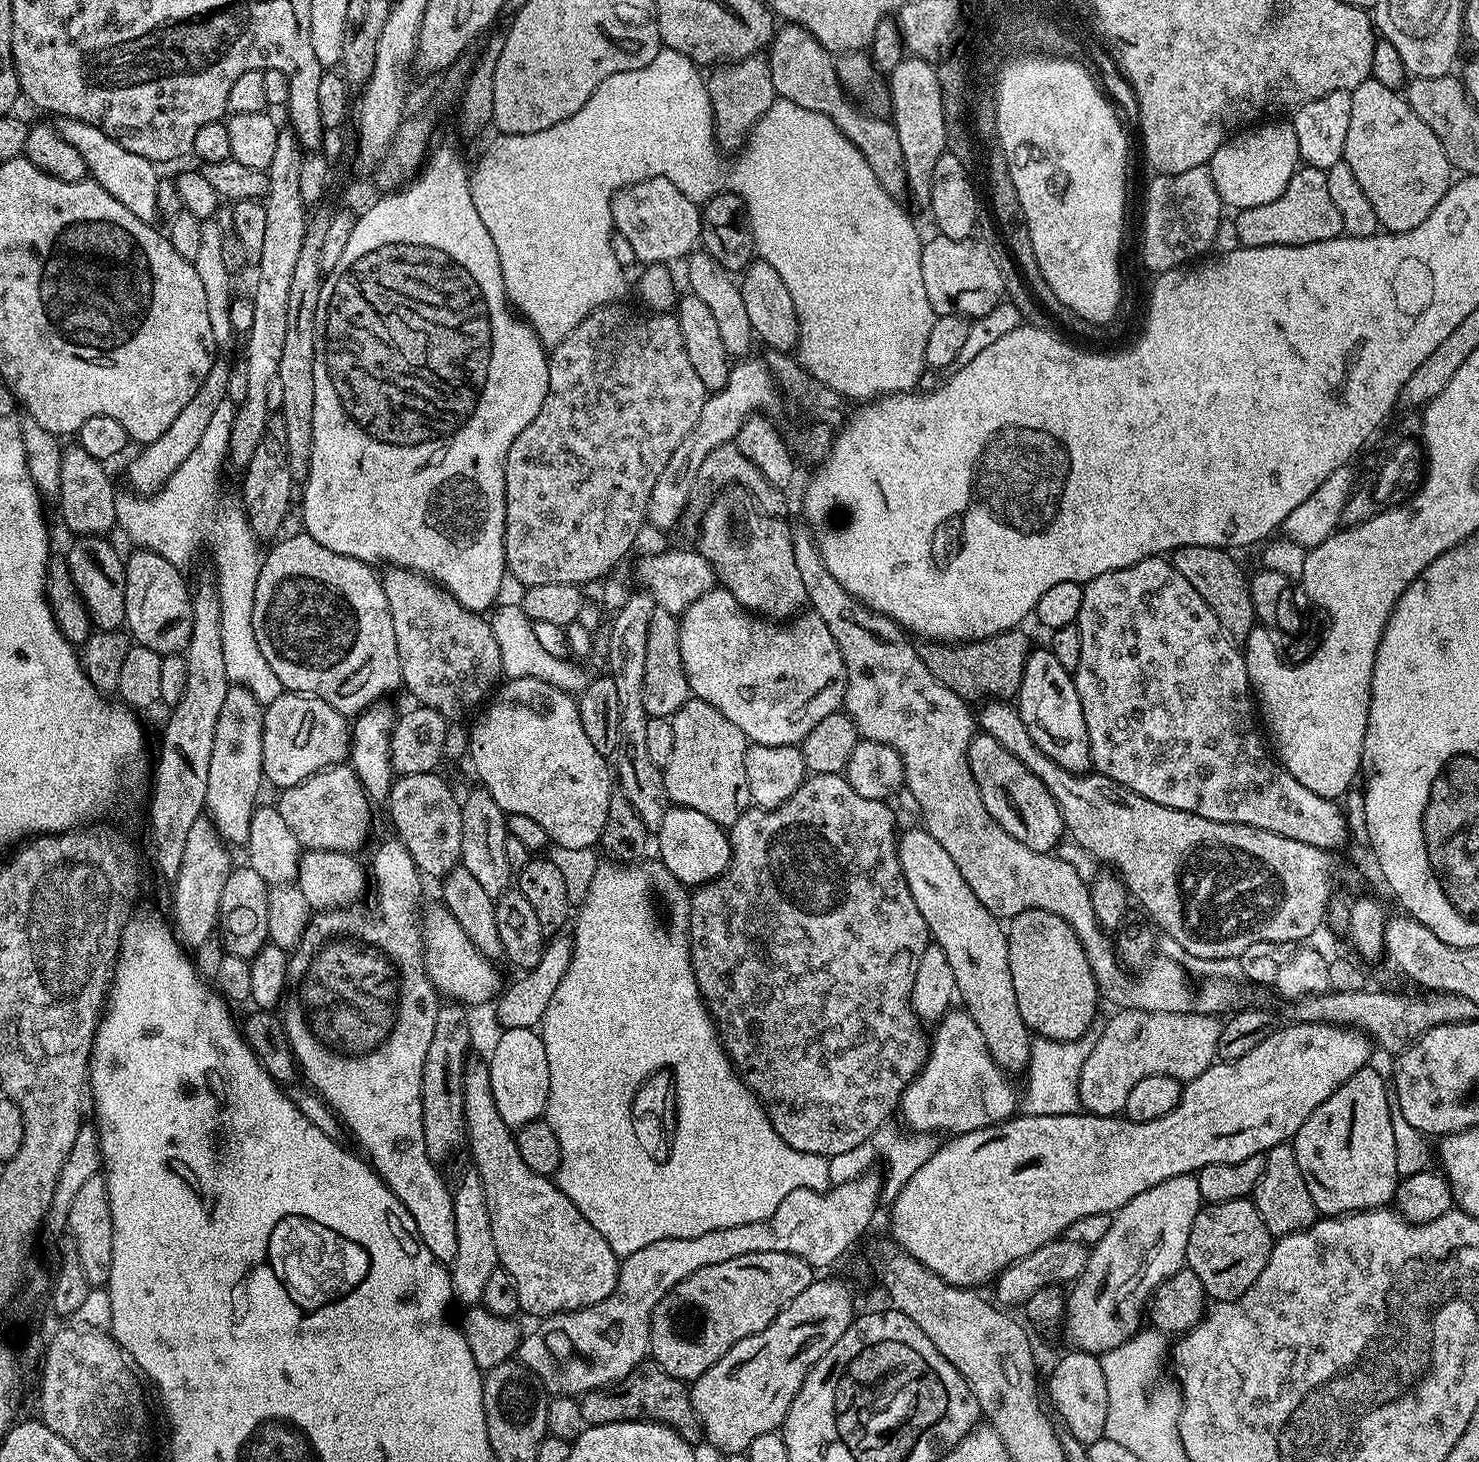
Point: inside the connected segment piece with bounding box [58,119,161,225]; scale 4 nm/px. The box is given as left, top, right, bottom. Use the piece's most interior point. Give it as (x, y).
(132, 179)

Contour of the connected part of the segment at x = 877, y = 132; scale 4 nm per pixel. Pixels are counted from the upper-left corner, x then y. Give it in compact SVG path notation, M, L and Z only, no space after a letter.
M784 22L772 37L766 59L779 99L794 102L794 106L806 106L806 110L818 110L818 114L826 114L826 118L834 121L838 130L842 130L842 134L858 146L862 158L866 158L870 170L874 170L874 178L882 182L882 190L886 190L886 194L900 198L907 193L906 158L902 158L902 145L898 143L896 128L891 119L884 117L883 120L880 114L869 114L850 102L836 73L833 53L826 51L802 26Z

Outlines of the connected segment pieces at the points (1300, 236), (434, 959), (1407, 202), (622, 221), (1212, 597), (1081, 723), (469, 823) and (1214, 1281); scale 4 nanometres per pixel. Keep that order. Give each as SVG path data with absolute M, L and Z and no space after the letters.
M1297 167L1286 190L1274 198L1274 202L1262 202L1262 206L1241 208L1235 213L1236 229L1241 248L1258 246L1306 246L1310 242L1336 240L1344 232L1342 214L1330 198L1326 187L1327 171L1323 168Z
M437 906L428 917L422 920L424 938L424 968L437 993L449 1001L465 1006L484 1004L495 1001L501 991L500 972L497 965L486 959L481 952L466 938L466 930L443 906Z
M1368 79L1351 91L1350 130L1346 130L1346 146L1343 163L1354 170L1354 178L1358 178L1358 186L1362 186L1362 194L1370 198L1370 206L1374 206L1374 214L1378 214L1381 229L1388 234L1399 234L1414 230L1414 226L1422 226L1426 218L1442 202L1448 193L1448 187L1454 183L1454 169L1448 160L1446 150L1442 150L1442 142L1438 142L1438 134L1410 110L1407 100L1397 89L1382 86L1382 82Z
M661 176L639 180L617 192L612 199L612 223L615 231L628 239L641 265L671 265L671 260L683 261L700 244L700 214L697 201L686 198L674 182Z
M1182 546L1170 553L1170 563L1174 570L1182 574L1182 578L1186 578L1186 582L1190 582L1190 586L1194 586L1194 590L1198 590L1198 594L1202 594L1202 602L1206 602L1210 610L1214 610L1225 632L1233 640L1243 642L1250 630L1257 627L1258 621L1248 589L1249 577L1246 572L1244 576L1239 562L1232 556L1235 555L1231 551L1214 546Z
M1033 647L1028 653L1018 707L1026 730L1030 730L1030 738L1034 738L1038 750L1042 750L1046 758L1052 758L1058 766L1071 772L1084 774L1092 768L1090 734L1086 730L1086 718L1082 714L1073 673L1065 670L1047 647Z
M477 788L467 799L463 799L460 813L462 814L460 864L466 870L470 870L470 874L474 874L474 879L481 884L482 890L486 890L486 894L499 898L509 890L514 880L510 862L506 862L506 838L509 836L506 814L483 788Z
M1251 1199L1204 1204L1194 1218L1194 1226L1190 1226L1190 1242L1186 1242L1184 1258L1186 1267L1198 1274L1205 1293L1213 1301L1239 1300L1258 1282L1258 1274L1266 1270L1273 1243L1266 1222L1262 1222L1262 1214L1258 1214Z

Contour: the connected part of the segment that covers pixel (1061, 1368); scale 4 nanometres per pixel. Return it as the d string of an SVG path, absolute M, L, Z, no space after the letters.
M1071 1350L1052 1368L1052 1373L1046 1380L1046 1390L1050 1392L1053 1404L1056 1406L1055 1415L1064 1422L1067 1435L1078 1438L1078 1442L1090 1445L1105 1439L1106 1408L1106 1377L1102 1374L1100 1356L1091 1352Z

